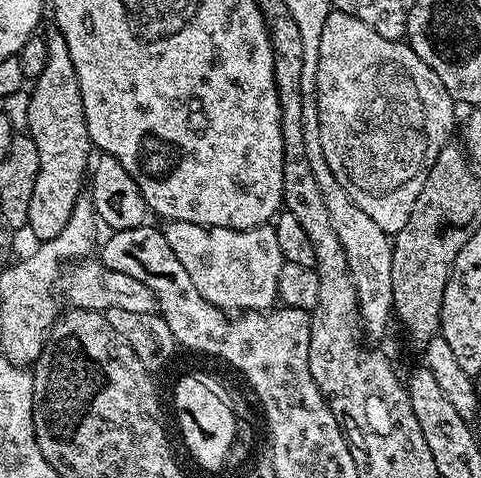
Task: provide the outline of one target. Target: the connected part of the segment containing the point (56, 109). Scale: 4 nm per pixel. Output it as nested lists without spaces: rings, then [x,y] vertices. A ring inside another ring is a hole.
[[[54,27],[45,30],[44,36],[48,61],[44,63],[44,71],[33,78],[34,90],[26,105],[28,135],[36,143],[36,151],[40,151],[40,171],[36,175],[36,188],[32,191],[26,223],[28,233],[38,237],[39,242],[56,239],[56,235],[64,231],[68,219],[72,219],[72,207],[76,207],[76,199],[83,196],[88,166],[92,161],[84,103],[80,99],[80,79],[76,79],[76,67],[72,67],[72,55],[68,55],[68,43],[64,43],[64,35]]]

